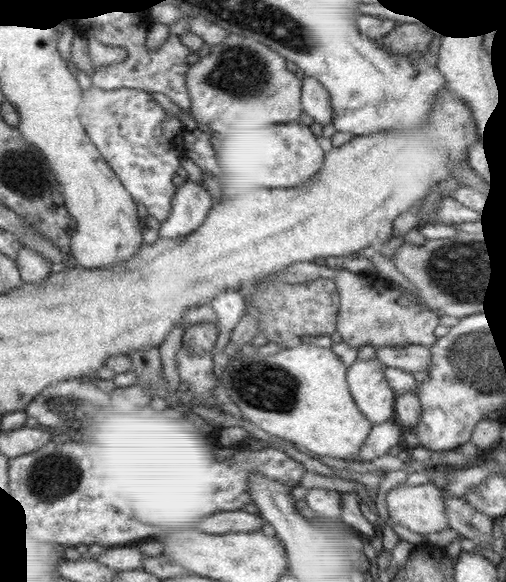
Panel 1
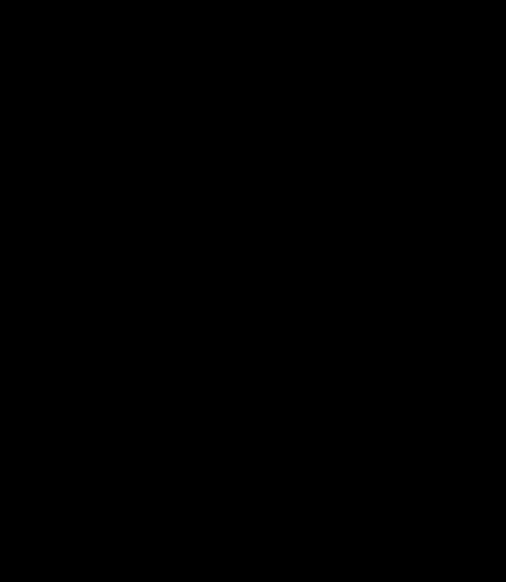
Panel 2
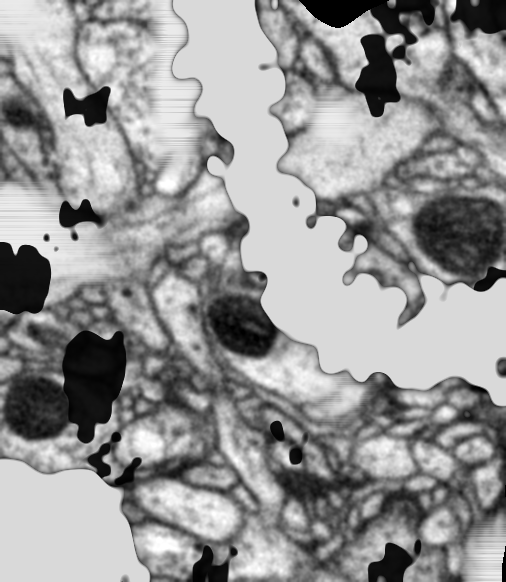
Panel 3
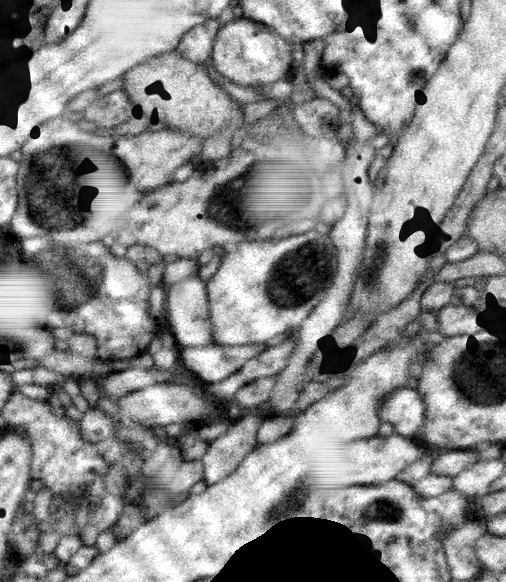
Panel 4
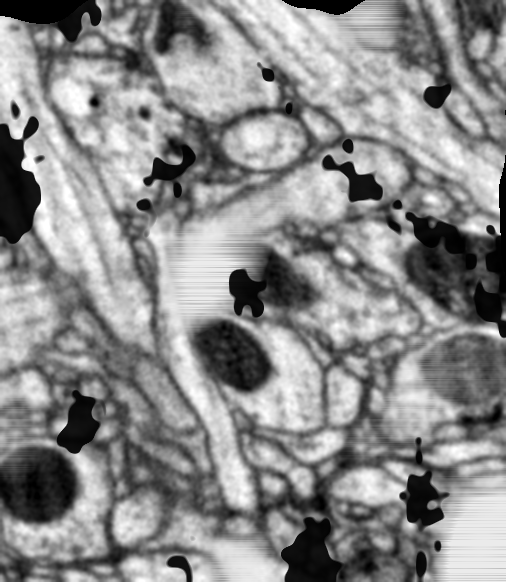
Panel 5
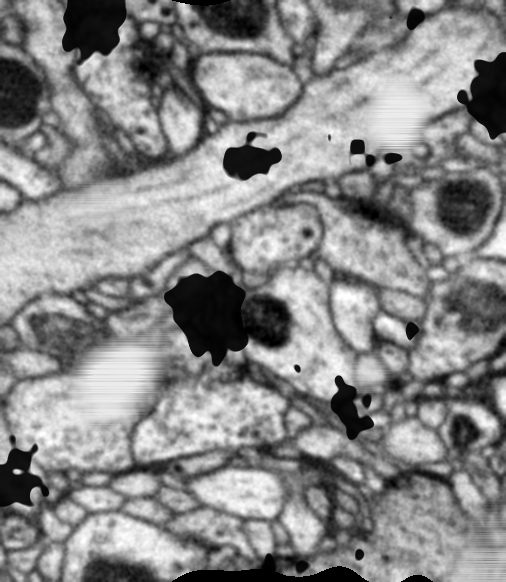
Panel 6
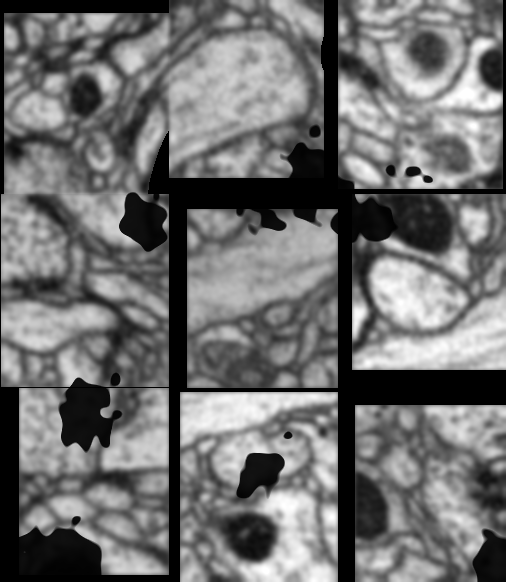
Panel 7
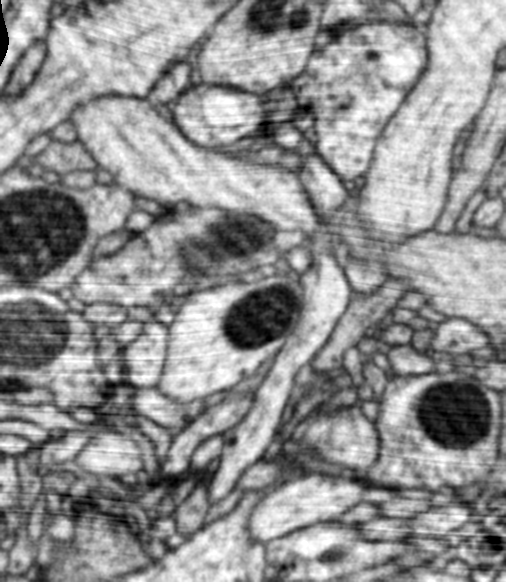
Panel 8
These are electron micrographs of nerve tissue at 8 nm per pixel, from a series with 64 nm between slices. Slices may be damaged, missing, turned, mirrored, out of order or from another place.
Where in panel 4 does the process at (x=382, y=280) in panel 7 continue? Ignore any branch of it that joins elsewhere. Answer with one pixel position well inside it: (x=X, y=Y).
(x=244, y=51)

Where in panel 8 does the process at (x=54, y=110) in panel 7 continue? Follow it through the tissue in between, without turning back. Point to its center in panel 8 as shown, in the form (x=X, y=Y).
(x=111, y=454)

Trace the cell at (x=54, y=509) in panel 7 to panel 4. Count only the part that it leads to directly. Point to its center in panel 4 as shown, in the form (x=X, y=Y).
(x=476, y=482)

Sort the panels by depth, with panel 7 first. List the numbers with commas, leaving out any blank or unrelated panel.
7, 6, 1, 3, 8, 5, 4

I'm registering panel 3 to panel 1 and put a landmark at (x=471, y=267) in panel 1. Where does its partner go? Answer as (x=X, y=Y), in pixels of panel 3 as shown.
(x=468, y=228)

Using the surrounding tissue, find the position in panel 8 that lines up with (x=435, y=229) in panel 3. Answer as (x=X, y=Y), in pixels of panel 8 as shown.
(x=63, y=228)

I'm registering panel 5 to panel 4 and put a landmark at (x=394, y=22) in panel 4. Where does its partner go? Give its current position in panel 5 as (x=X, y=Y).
(x=117, y=95)

